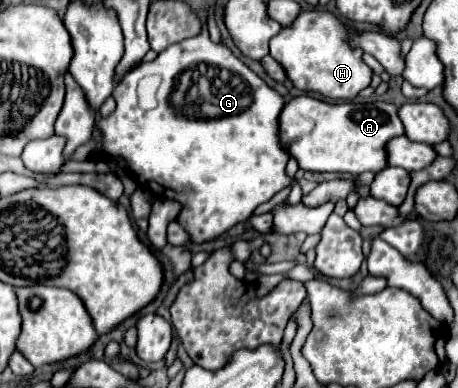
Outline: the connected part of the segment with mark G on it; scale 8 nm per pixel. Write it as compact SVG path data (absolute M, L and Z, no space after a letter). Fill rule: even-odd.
M206 24L202 26L200 34L168 46L158 54L156 60L142 62L138 68L128 72L124 80L114 88L112 96L116 100L116 110L96 122L96 128L100 130L100 144L90 138L68 158L64 156L64 136L54 134L50 138L32 140L22 152L24 166L32 172L60 174L68 160L84 162L90 160L94 152L98 152L102 158L124 160L140 186L146 186L158 198L180 202L182 210L176 220L186 226L192 244L210 242L232 226L246 222L260 204L268 202L276 192L292 182L286 176L286 164L290 156L278 138L278 116L284 108L282 96L272 90L260 76L256 76L246 64L242 64L226 46L212 42ZM150 74L160 74L162 78L162 84L156 92L158 106L152 110L142 110L138 106L136 88L138 82Z

